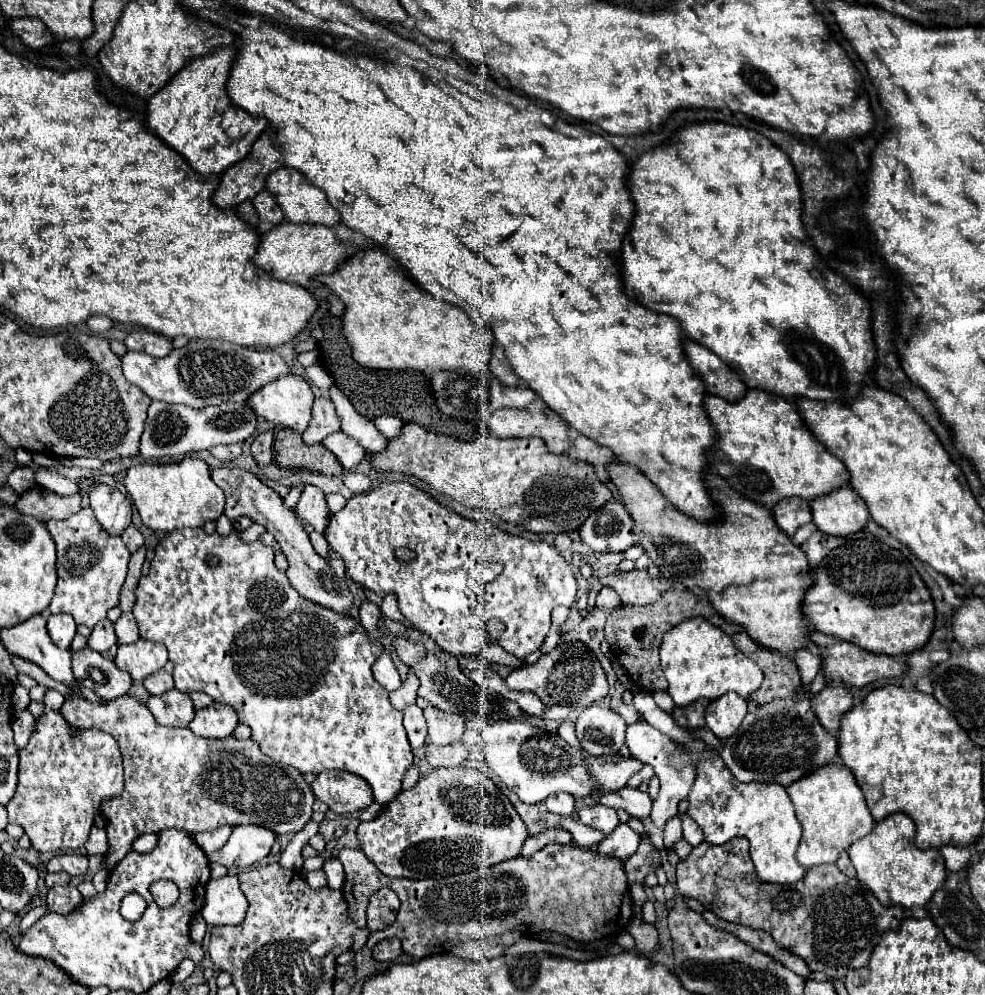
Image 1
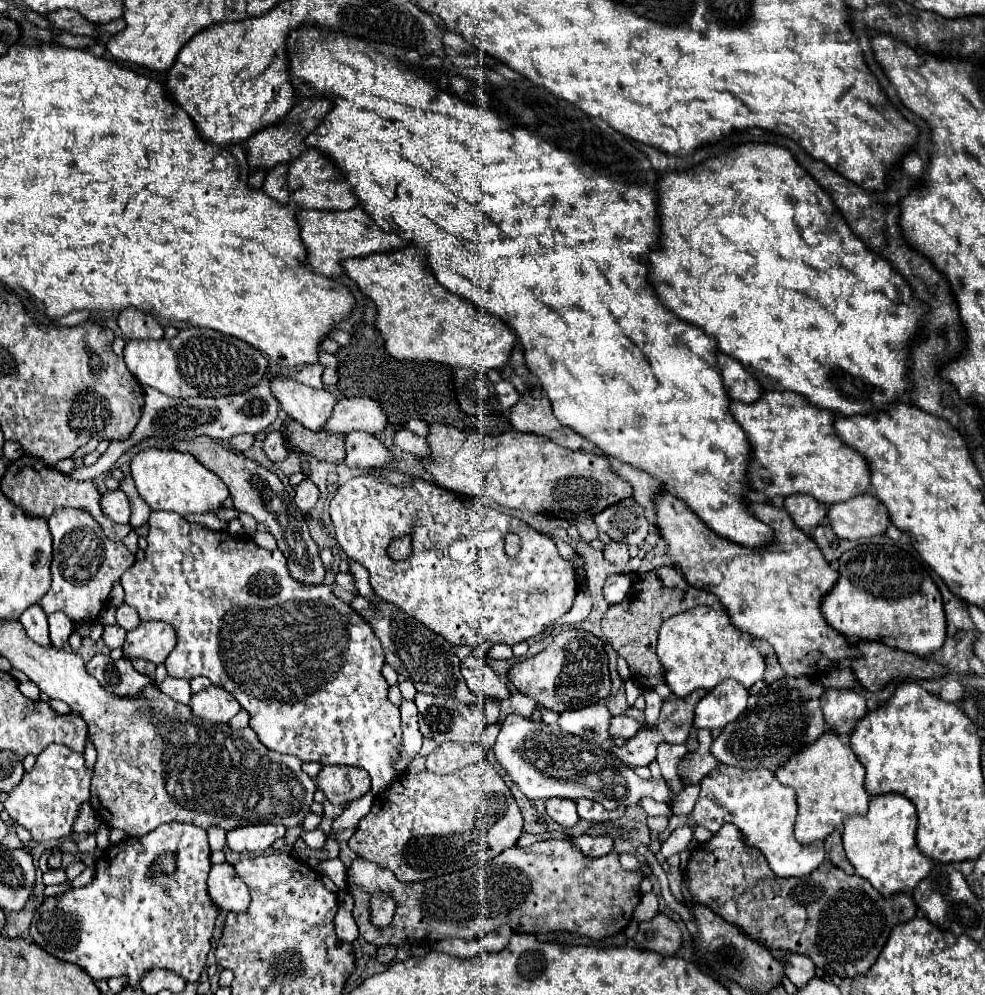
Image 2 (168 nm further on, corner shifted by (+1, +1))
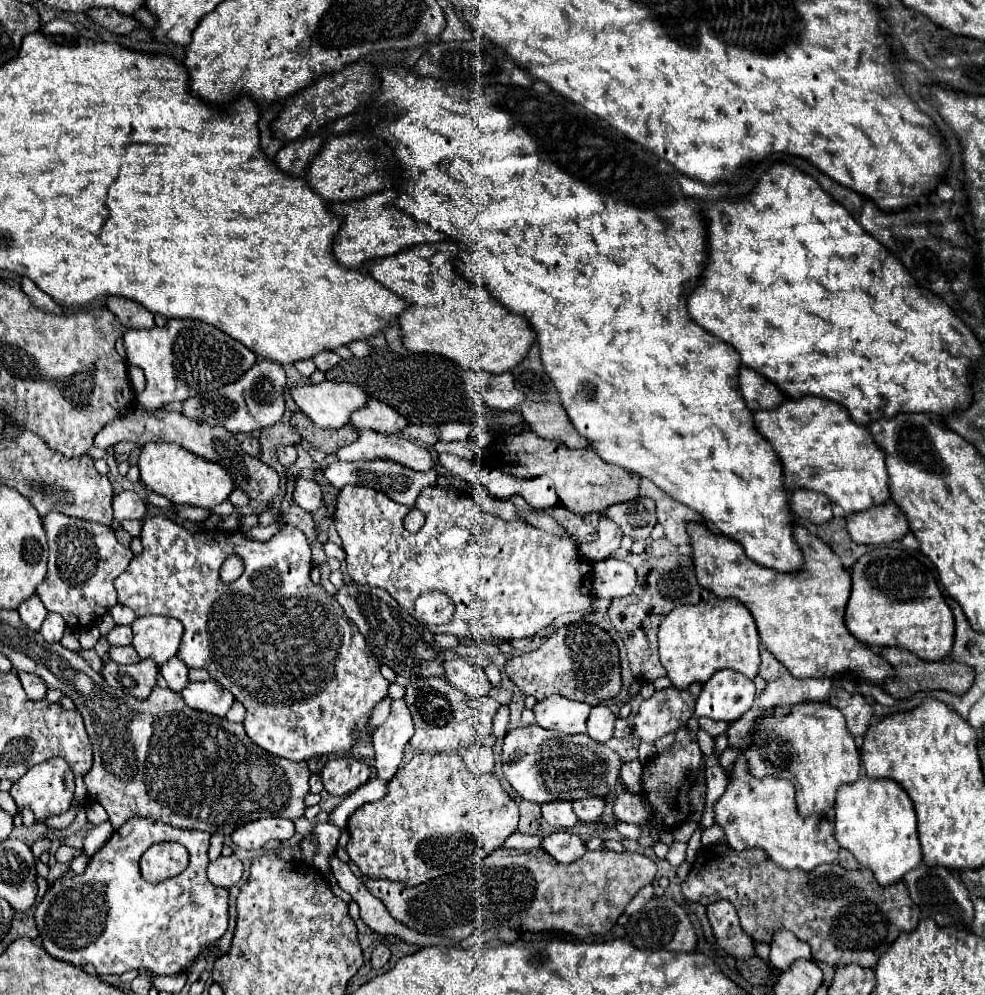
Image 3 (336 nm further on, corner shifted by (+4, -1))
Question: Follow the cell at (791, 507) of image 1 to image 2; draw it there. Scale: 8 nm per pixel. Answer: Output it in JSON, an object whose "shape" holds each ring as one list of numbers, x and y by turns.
{"shape":[[793,494,785,498,785,510,793,518,793,522,803,530,813,530,827,514,827,506,823,502,817,502,813,496,807,494]]}

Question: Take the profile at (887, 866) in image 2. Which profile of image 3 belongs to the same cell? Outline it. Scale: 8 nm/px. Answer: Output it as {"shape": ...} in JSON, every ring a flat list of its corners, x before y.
{"shape":[[860,776,850,784,842,784,836,794,834,812,836,840,842,848,848,848,862,866,874,872,878,884,888,886,898,882,920,864,922,852,916,834,916,812,912,800,896,780]]}

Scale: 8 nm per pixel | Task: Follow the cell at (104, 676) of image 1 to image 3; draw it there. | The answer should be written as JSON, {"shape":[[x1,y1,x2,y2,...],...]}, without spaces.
{"shape":[[110,660,102,668,102,676,110,686,132,694,138,700,150,696,158,674,160,668,154,664,154,660,138,660,138,664,116,664]]}

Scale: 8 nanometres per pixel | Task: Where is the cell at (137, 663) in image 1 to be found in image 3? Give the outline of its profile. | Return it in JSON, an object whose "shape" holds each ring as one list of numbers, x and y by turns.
{"shape":[[142,616,132,624,134,648,140,658,154,658,156,664,170,660,180,646,184,626,176,618,168,616]]}

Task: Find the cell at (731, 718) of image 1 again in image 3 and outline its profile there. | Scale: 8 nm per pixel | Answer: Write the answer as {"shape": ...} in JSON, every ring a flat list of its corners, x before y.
{"shape":[[718,670,702,684,702,692,696,702,696,716,708,716,712,720,734,722,754,704,756,688,752,680,746,680,740,672]]}

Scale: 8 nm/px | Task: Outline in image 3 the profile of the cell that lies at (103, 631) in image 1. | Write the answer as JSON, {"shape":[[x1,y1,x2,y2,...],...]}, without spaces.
{"shape":[[114,626,106,640,112,644,112,646,128,646,132,644,132,628,130,626]]}

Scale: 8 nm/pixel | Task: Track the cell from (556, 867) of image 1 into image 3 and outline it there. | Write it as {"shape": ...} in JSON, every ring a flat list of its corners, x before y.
{"shape":[[498,848,482,862,470,868,458,870,454,874,438,876,418,886,406,886,402,882,368,878,366,888,370,890,370,894,374,894,384,902,386,910,394,916,394,920,406,924,408,928,414,928,416,932,446,936,454,942,460,942,476,930,488,930,498,926,508,926,520,932,562,930,562,932,572,932,576,936,604,934,616,924,618,916,624,912,626,904,636,896,636,892,642,886,652,884,654,876,656,876,656,862,638,852,588,850,576,862,560,864,542,850,516,852,516,850]]}

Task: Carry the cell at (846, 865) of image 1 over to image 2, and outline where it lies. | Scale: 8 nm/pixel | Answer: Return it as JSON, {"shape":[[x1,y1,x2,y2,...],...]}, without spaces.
{"shape":[[835,832,835,834,829,836,829,840,825,842,825,852,827,852,829,860,833,864,837,864,839,868,843,868,847,874,853,874,855,872,855,868,851,866,851,862,845,856,845,850,843,850,843,844,841,844,841,834,839,832]]}

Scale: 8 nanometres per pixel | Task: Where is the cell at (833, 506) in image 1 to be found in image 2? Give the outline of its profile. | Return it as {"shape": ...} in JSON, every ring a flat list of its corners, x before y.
{"shape":[[861,494,829,506,827,518,831,530,845,540,871,538,883,534,889,526,889,514,885,506,871,494]]}

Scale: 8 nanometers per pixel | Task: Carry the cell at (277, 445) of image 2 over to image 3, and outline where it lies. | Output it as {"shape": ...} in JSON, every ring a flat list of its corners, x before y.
{"shape":[[280,446,280,448,278,448,278,460,280,460,280,464,282,464,284,468,292,466,292,464,296,462,296,458,298,458,298,452,296,452,294,446]]}

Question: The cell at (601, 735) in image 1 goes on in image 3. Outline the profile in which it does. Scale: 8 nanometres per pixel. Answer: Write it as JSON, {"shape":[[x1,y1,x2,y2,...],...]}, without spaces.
{"shape":[[548,696,538,702,532,712,536,714,538,726,546,730,558,730,564,734,580,734,586,732,586,718,590,714,590,706,578,700,570,700,566,696]]}

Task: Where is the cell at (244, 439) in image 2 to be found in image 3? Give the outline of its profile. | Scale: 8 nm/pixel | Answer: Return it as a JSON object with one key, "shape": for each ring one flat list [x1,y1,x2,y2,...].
{"shape":[[250,434,250,436,242,442,242,448,244,448,244,452,248,452,250,456,258,458,258,456,260,456,260,442,258,442,258,436,256,436,256,434]]}

